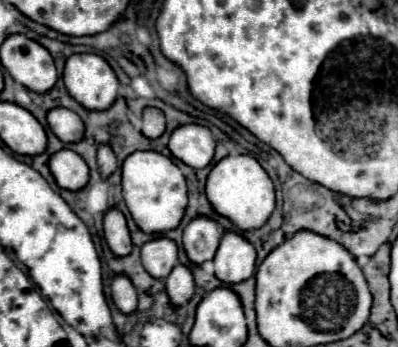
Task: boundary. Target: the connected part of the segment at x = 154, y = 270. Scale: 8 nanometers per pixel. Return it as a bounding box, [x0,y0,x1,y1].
[142,237,178,279]

